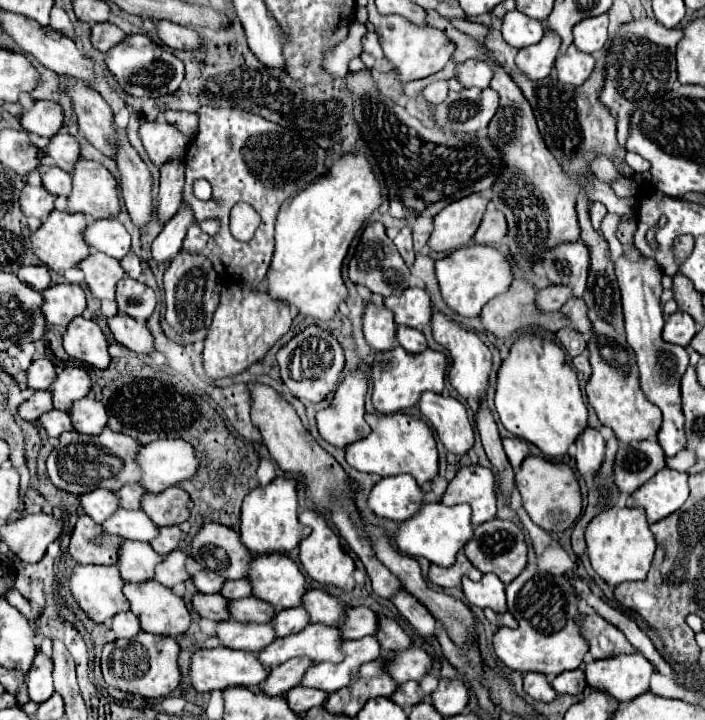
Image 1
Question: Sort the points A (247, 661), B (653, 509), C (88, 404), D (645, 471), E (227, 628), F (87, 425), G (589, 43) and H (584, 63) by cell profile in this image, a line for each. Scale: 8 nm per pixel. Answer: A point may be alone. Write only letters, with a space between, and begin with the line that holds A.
A
B
C F
D
E
G
H

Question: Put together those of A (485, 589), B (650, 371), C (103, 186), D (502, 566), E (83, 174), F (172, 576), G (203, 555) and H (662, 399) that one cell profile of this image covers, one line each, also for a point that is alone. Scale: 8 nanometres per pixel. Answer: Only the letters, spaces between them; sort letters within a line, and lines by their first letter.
A
B H
C E
D
F
G

